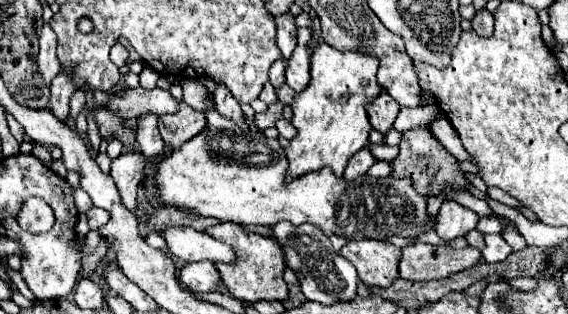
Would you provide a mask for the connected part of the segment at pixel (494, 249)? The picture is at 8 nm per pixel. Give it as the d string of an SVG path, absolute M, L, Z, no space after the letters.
M486 234L484 240L486 240L486 248L482 250L482 258L486 262L502 262L512 254L510 244L502 238L502 234Z

